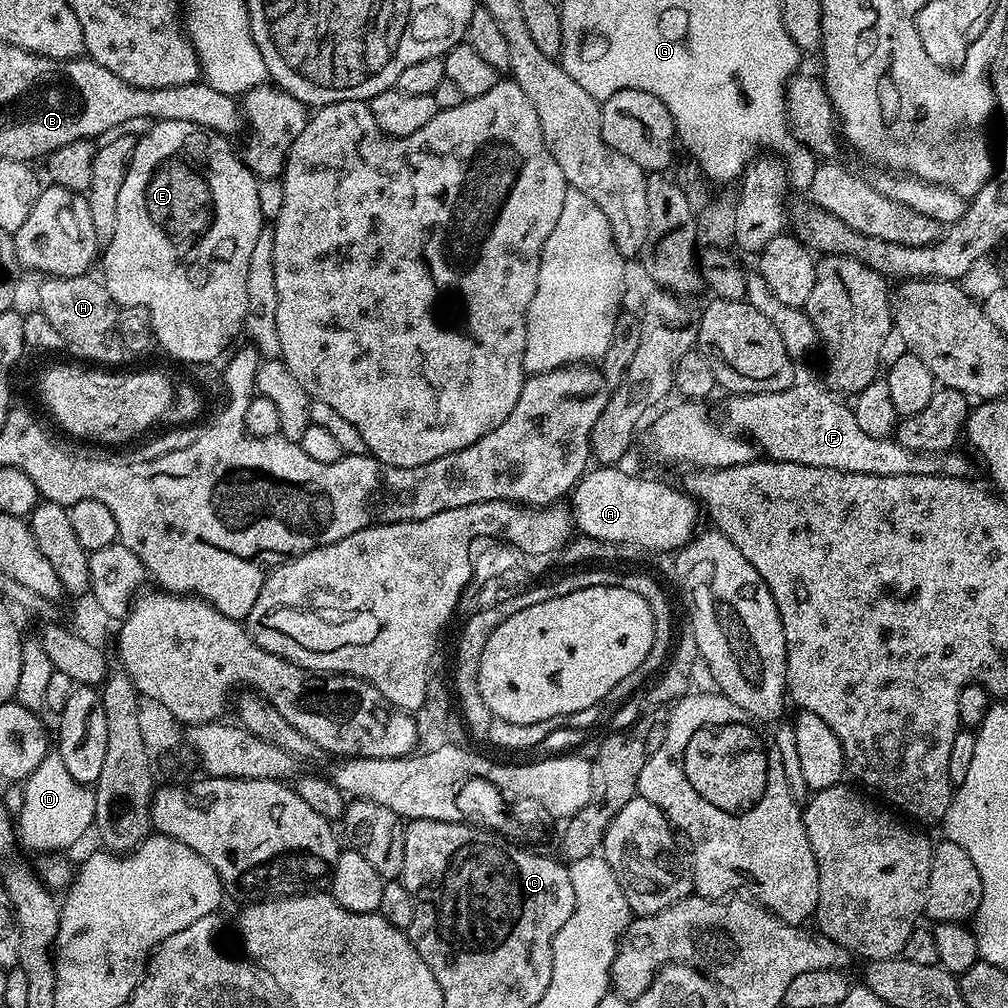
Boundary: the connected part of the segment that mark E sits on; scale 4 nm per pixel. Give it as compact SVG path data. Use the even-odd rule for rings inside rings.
M162 120L151 125L152 128L143 133L137 139L136 146L134 148L134 154L130 158L128 163L128 169L126 170L126 178L122 178L122 190L118 190L118 218L114 221L114 238L110 238L110 242L103 249L102 252L102 264L104 260L104 276L102 275L102 283L104 289L110 294L110 298L117 306L123 306L129 308L130 306L142 306L146 310L150 310L150 318L154 322L154 330L156 331L155 343L161 344L166 351L172 356L177 356L180 360L185 360L188 364L208 364L211 360L216 360L220 355L223 357L225 353L229 351L228 343L235 338L236 335L241 335L244 319L246 318L246 270L250 266L250 254L254 254L258 251L258 245L256 244L260 240L260 231L266 228L266 221L262 210L258 210L258 186L260 180L258 177L244 164L243 159L231 148L229 137L221 136L219 132L211 132L208 128L203 128L197 124L191 124L190 122L174 122L173 120Z

